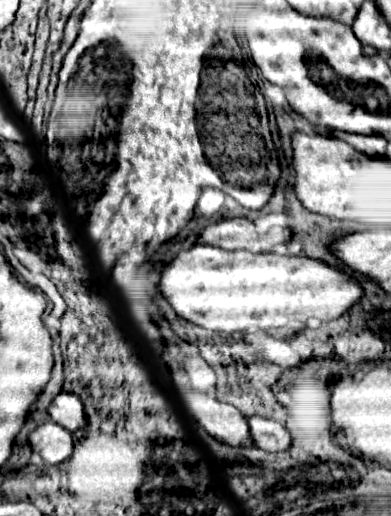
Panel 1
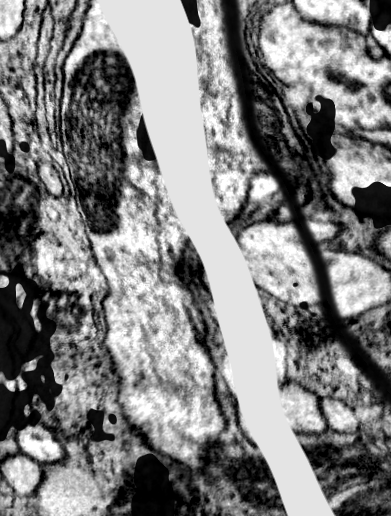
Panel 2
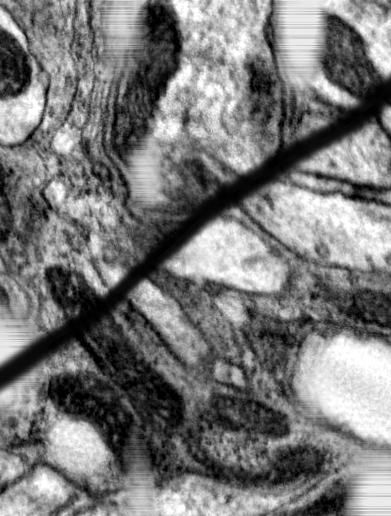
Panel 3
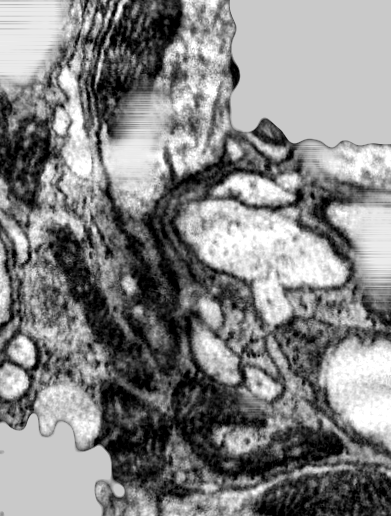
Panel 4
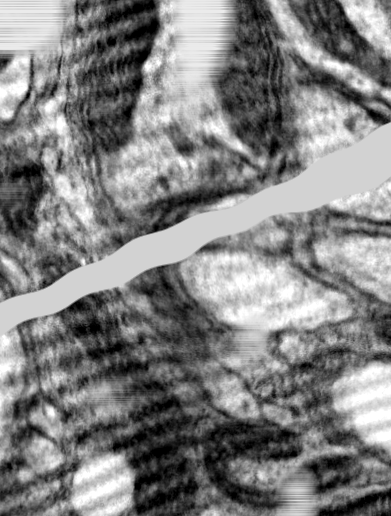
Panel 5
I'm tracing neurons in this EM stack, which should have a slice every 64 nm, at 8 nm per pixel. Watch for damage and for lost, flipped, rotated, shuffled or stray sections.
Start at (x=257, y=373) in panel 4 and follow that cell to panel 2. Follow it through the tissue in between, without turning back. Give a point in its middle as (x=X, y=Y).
(x=340, y=418)

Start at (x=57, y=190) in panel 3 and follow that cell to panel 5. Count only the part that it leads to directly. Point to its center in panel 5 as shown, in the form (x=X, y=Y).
(x=50, y=158)

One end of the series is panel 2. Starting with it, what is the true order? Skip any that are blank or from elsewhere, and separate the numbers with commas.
2, 1, 4, 5, 3

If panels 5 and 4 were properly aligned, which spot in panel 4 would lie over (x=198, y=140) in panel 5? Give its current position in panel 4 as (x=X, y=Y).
(x=208, y=123)

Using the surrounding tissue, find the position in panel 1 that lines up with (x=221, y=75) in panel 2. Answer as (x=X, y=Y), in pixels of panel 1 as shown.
(x=166, y=95)

